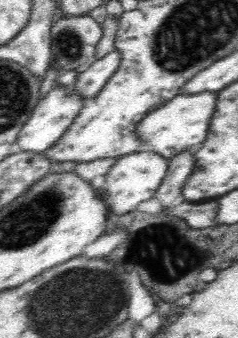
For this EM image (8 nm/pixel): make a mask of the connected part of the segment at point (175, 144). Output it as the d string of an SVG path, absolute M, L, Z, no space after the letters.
M202 90L202 92L182 92L171 98L160 109L152 111L139 124L139 134L145 140L144 148L152 148L170 159L176 152L188 148L199 147L211 132L211 124L219 103L221 90Z

